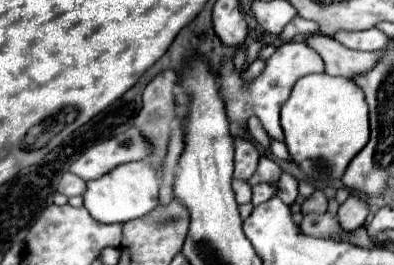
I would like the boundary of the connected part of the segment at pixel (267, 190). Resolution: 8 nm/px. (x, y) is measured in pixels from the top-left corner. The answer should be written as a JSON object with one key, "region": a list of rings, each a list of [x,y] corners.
{"region":[[[257,184],[253,186],[253,206],[259,206],[267,202],[273,196],[273,188],[269,184]]]}

